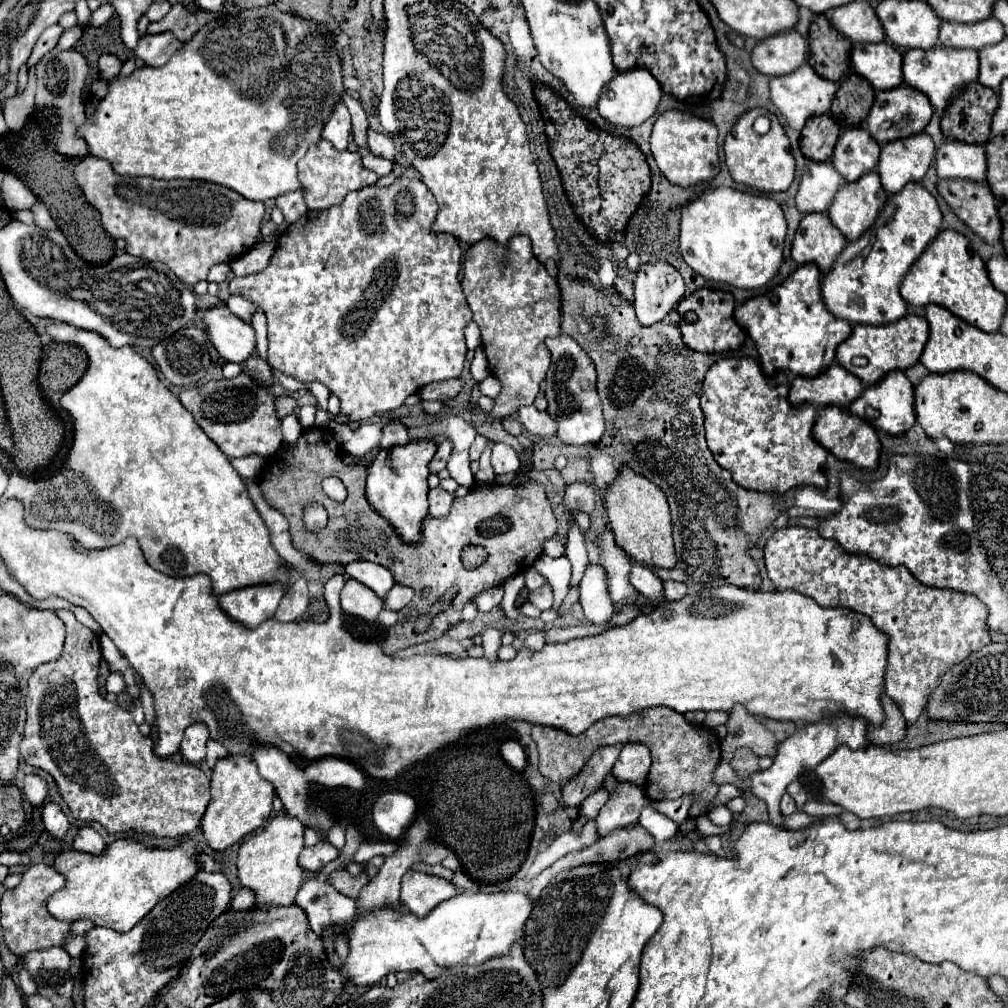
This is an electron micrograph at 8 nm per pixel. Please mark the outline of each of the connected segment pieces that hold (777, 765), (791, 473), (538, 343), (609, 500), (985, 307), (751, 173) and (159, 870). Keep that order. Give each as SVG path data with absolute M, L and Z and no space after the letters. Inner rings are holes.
M844 715L844 717L832 717L822 723L806 723L800 729L796 729L794 735L790 735L786 741L782 741L778 745L778 753L776 753L774 765L770 769L756 771L748 777L748 789L752 791L754 797L764 799L768 803L770 819L776 819L776 815L780 815L780 809L778 809L780 797L786 793L786 787L794 779L798 779L800 773L804 773L808 769L812 771L838 745L848 745L850 749L860 749L860 747L864 747L864 741L866 741L866 723L862 719L852 719L852 717Z
M728 357L728 359L720 359L718 363L714 363L710 367L710 371L706 373L706 379L704 379L704 387L702 387L702 411L704 411L704 427L706 427L706 441L708 441L708 447L716 459L716 463L720 467L724 467L726 471L732 473L732 479L734 483L738 483L740 487L748 489L748 491L760 491L760 493L786 493L794 487L802 487L802 485L812 485L816 489L826 489L828 487L828 479L826 479L826 449L820 447L814 437L812 437L812 427L814 427L814 421L816 421L816 407L800 407L800 411L792 411L792 405L788 403L788 391L790 391L790 381L786 377L786 373L778 371L774 375L774 379L768 379L758 363L754 359L736 359L736 357Z
M514 235L506 245L488 237L470 245L464 259L462 289L482 333L488 369L502 383L502 391L490 411L482 411L480 405L468 405L468 409L474 425L486 423L492 427L494 421L502 421L520 407L534 403L538 385L544 381L550 365L550 351L544 339L560 333L562 291L532 253L526 235Z
M624 467L624 471L620 471L618 479L606 491L604 507L614 533L614 541L628 553L628 557L642 565L674 569L676 553L672 543L668 501L666 495L654 483Z
M950 229L940 231L940 235L910 267L900 285L900 293L910 305L940 305L986 333L998 331L1002 317L1006 315L1006 295L992 287L984 261L970 249L970 243L964 239L964 235Z
M752 109L748 113L742 115L742 119L738 119L738 123L732 127L730 135L726 137L724 143L724 153L726 153L726 167L732 175L732 179L740 185L746 185L750 189L756 189L760 193L778 193L778 191L786 191L794 179L794 155L790 151L790 141L780 125L780 121L776 119L776 115L772 115L766 109ZM766 115L772 123L770 131L766 135L756 135L756 131L752 129L752 123L760 117Z
M116 839L100 855L64 851L56 857L56 871L66 877L66 887L48 899L48 911L62 921L90 919L114 931L130 931L156 903L202 871L198 843L182 839L176 847L144 847L136 839Z

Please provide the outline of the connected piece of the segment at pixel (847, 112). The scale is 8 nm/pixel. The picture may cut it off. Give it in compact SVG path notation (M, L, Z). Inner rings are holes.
M850 73L846 79L840 81L840 89L832 103L832 119L840 127L840 131L862 127L872 103L872 85L858 73Z

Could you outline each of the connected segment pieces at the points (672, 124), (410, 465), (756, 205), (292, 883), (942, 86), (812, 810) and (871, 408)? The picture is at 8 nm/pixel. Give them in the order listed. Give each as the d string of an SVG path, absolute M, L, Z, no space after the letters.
M666 111L654 123L650 149L662 175L672 185L686 189L700 183L708 183L720 171L716 139L718 139L718 131L710 121L680 111Z
M432 441L408 443L392 451L380 451L368 469L366 499L370 507L386 519L398 539L406 545L418 545L422 539L422 525L428 517L428 461L432 459L436 445Z
M720 187L702 193L694 203L684 207L680 219L680 253L684 261L704 279L714 283L728 283L738 289L760 289L768 285L782 265L782 251L786 239L786 219L776 201L764 195L742 193Z
M286 813L276 815L260 833L250 835L238 851L236 867L242 887L256 893L256 905L292 905L296 891L302 885L304 869L298 865L298 855L304 849L304 823Z
M934 47L932 51L906 51L904 55L904 83L920 93L924 93L936 115L942 117L952 99L970 83L978 79L978 53L976 51L946 51L944 47Z
M810 799L805 804L802 811L813 816L840 816L843 809L839 805L834 805L832 803L823 802L817 799Z
M892 371L888 373L880 383L868 387L852 407L848 407L852 415L864 419L870 423L874 429L886 433L886 435L904 435L908 429L914 427L916 423L916 413L914 413L914 387L906 379L902 371Z

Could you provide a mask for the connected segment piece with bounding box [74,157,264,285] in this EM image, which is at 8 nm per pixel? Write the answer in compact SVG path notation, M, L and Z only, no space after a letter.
M98 157L82 159L74 169L74 179L82 187L86 201L100 211L102 227L114 239L126 241L128 255L134 255L146 261L164 263L186 285L196 285L198 281L204 281L210 267L218 263L230 263L240 255L244 255L260 235L264 205L252 203L242 195L236 195L236 191L216 187L216 183L188 181L188 179L162 181L154 177L122 177L112 171L112 165L108 161Z

